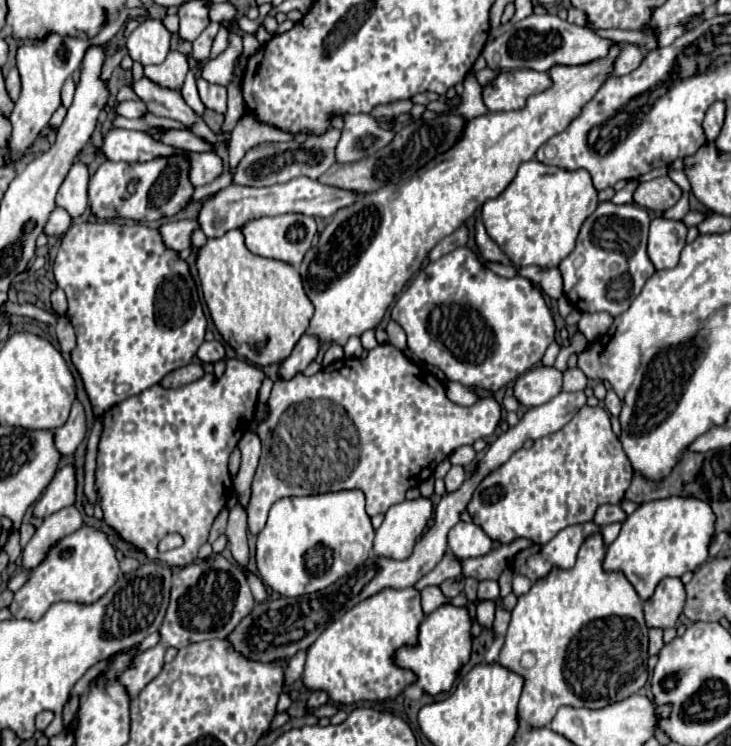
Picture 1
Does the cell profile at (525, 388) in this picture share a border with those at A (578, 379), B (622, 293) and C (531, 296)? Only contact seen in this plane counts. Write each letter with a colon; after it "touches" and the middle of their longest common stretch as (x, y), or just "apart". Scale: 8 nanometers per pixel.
A: touches (562, 380)
B: apart
C: touches (521, 373)

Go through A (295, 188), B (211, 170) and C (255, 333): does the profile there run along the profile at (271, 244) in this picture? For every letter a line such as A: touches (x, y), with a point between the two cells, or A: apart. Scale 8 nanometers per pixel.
A: touches (280, 214)
B: apart
C: touches (263, 256)

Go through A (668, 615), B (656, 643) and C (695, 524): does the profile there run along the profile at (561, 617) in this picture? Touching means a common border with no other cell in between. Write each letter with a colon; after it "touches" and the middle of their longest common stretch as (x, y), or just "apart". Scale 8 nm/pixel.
A: touches (643, 615)
B: touches (648, 643)
C: touches (622, 573)

